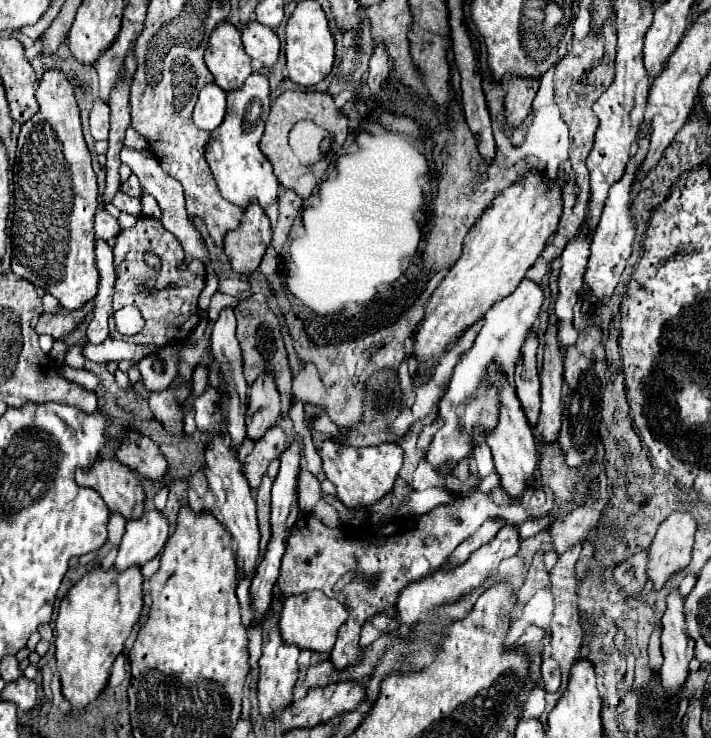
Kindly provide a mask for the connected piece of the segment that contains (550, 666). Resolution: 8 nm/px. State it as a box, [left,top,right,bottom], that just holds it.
[541,658,561,692]

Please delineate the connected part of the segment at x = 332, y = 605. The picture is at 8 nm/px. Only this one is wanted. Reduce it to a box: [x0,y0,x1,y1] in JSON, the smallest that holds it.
[279,590,347,652]

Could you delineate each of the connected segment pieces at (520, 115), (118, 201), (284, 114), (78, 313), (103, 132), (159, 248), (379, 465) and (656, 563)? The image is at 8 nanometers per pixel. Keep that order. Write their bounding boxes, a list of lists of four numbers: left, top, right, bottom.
[[505,78,539,128],[111,192,141,216],[259,90,347,198],[35,302,93,338],[91,102,109,140],[109,218,205,346],[317,438,403,508],[647,512,695,590]]

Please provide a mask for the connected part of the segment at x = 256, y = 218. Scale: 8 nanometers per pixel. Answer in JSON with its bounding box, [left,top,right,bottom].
[223,202,271,274]

